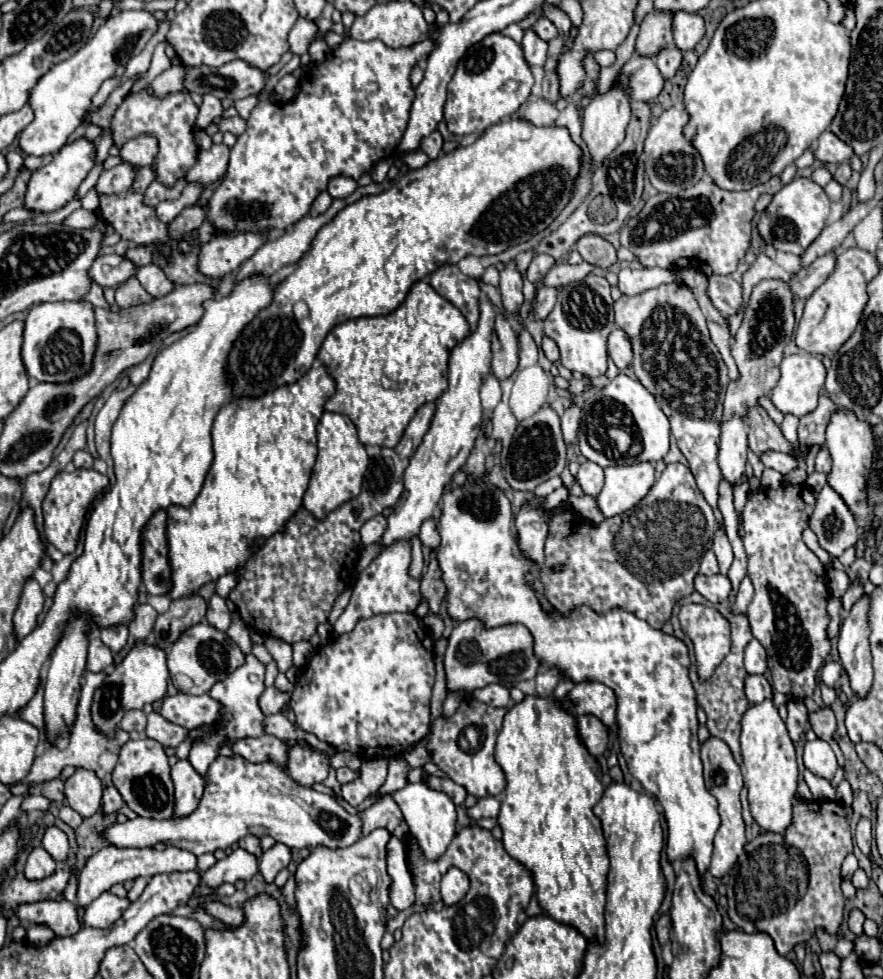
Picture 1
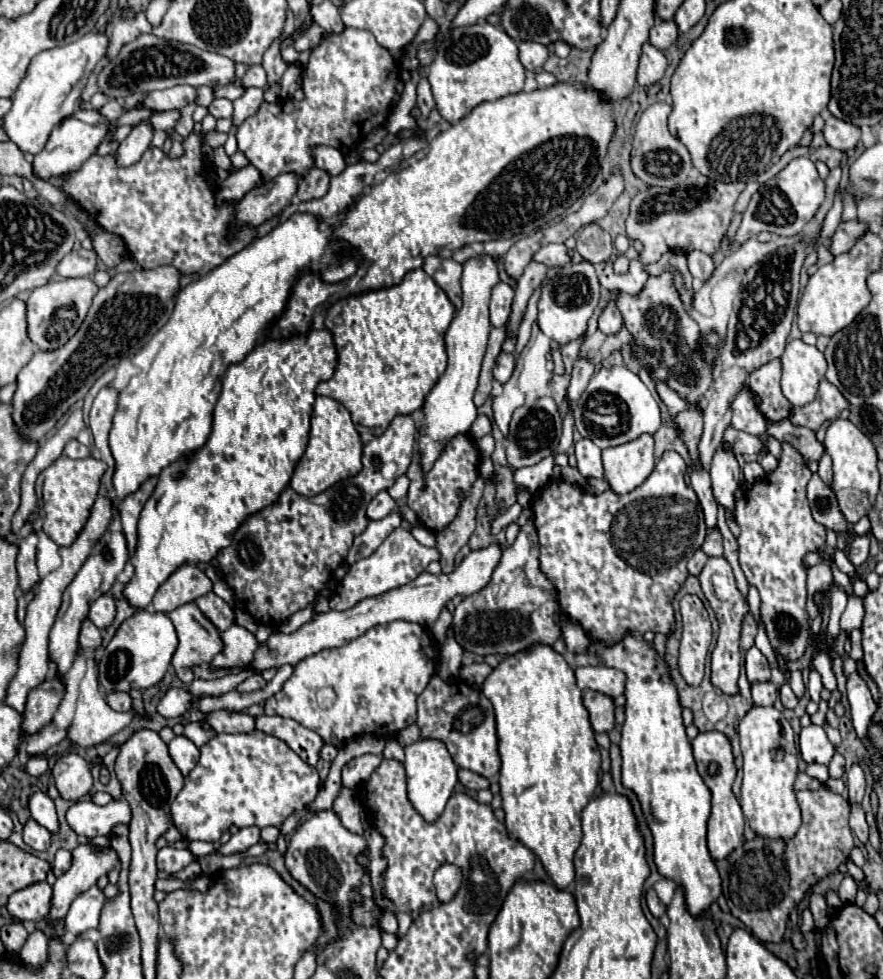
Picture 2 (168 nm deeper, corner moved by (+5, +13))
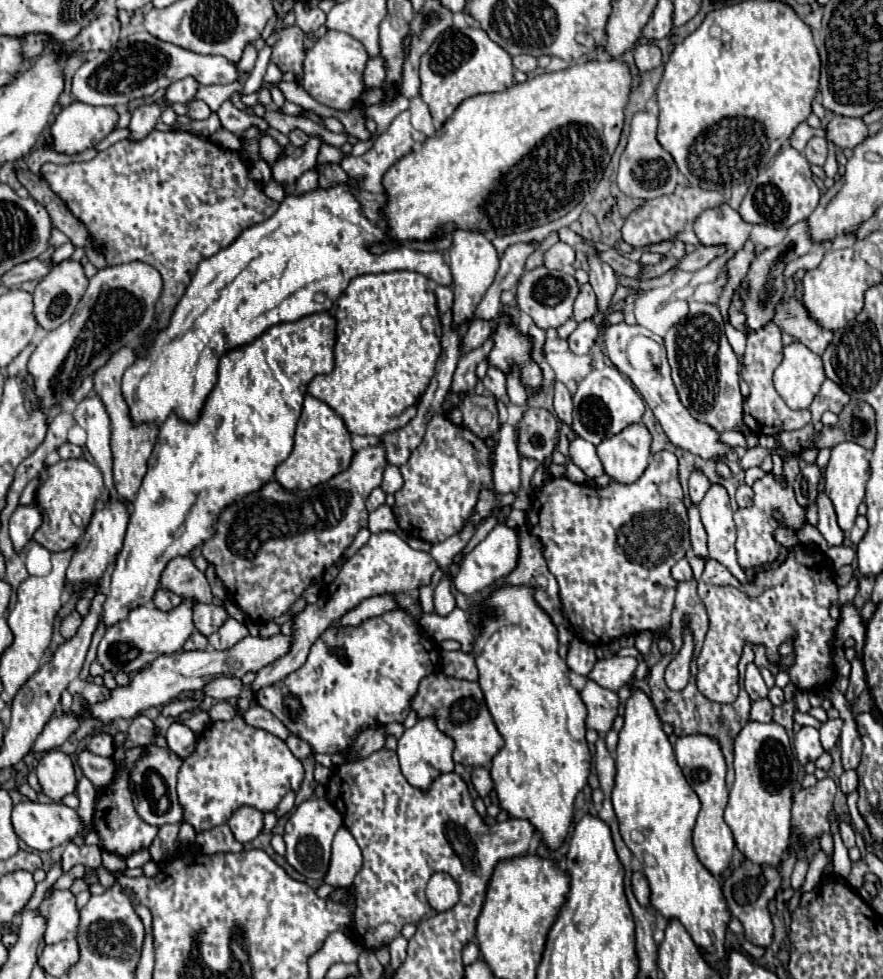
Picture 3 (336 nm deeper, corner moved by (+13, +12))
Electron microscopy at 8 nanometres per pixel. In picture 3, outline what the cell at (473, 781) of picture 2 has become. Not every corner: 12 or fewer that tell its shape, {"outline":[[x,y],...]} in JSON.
{"outline":[[473,768],[471,782],[479,796],[493,788],[489,770]]}

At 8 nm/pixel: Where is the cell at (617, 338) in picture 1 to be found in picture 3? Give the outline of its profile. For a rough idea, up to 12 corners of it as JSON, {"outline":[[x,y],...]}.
{"outline":[[583,284],[575,300],[573,318],[591,320],[599,314],[591,284]]}

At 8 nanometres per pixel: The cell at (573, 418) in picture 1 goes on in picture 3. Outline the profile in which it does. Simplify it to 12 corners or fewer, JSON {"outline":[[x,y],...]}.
{"outline":[[585,320],[567,338],[569,350],[585,356],[597,338],[593,320]]}

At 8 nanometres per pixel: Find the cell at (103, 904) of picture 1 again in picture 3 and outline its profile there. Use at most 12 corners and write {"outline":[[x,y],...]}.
{"outline":[[71,890],[41,902],[47,944],[77,934],[79,908]]}

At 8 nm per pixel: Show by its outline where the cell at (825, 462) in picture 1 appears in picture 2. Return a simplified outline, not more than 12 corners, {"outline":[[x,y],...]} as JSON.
{"outline":[[825,453],[819,461],[819,477],[831,487],[831,457]]}

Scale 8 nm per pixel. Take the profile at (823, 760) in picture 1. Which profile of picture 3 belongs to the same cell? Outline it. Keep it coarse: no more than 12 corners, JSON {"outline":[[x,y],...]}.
{"outline":[[803,726],[793,746],[801,764],[815,762],[825,752],[819,730]]}

